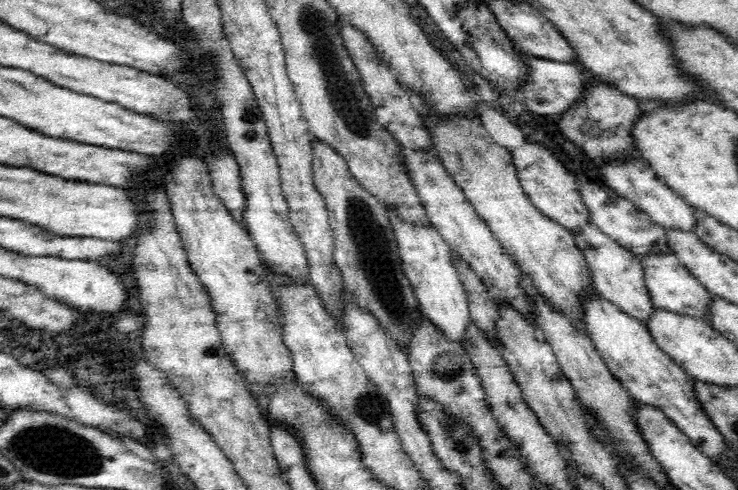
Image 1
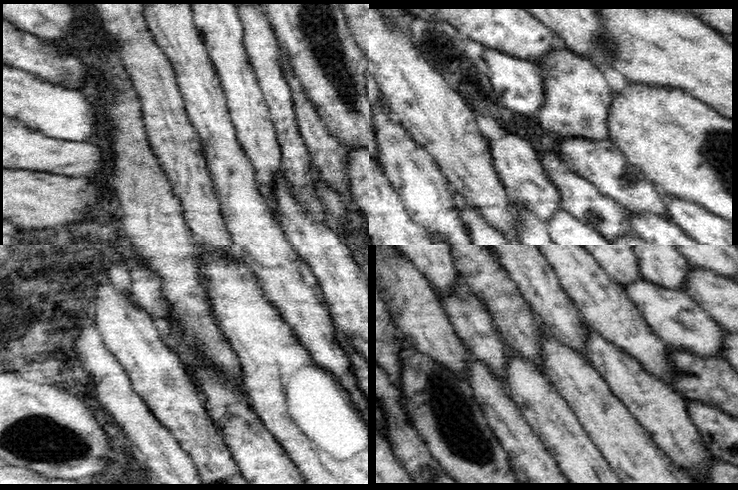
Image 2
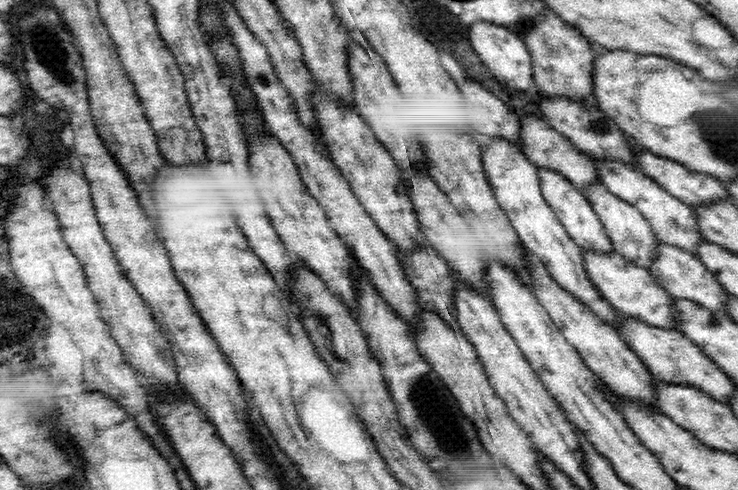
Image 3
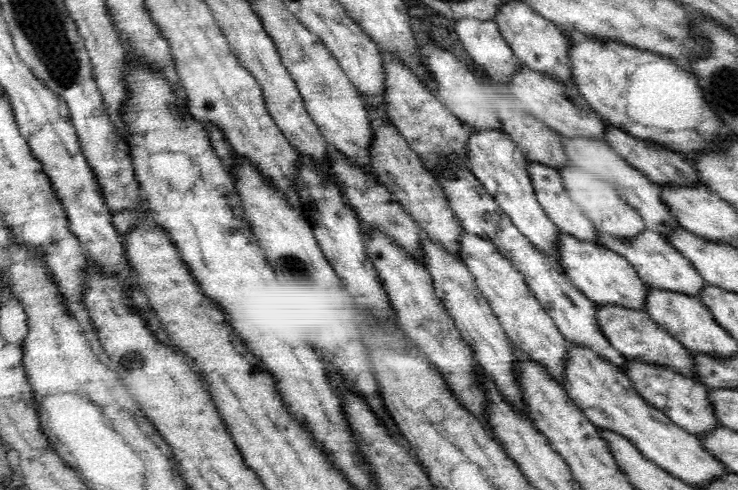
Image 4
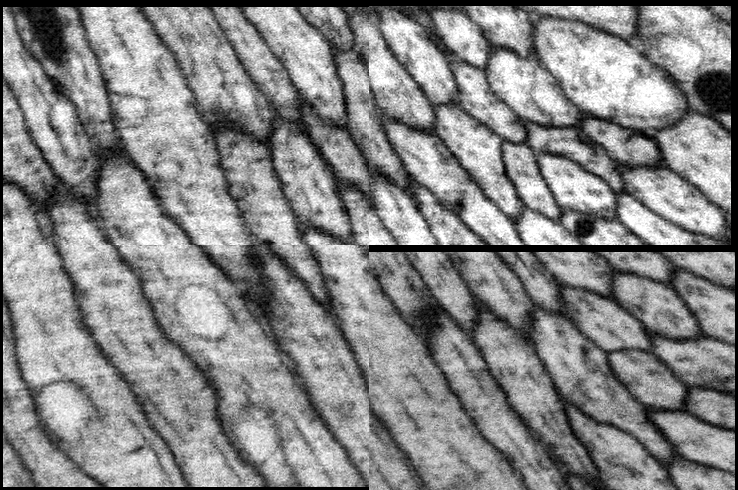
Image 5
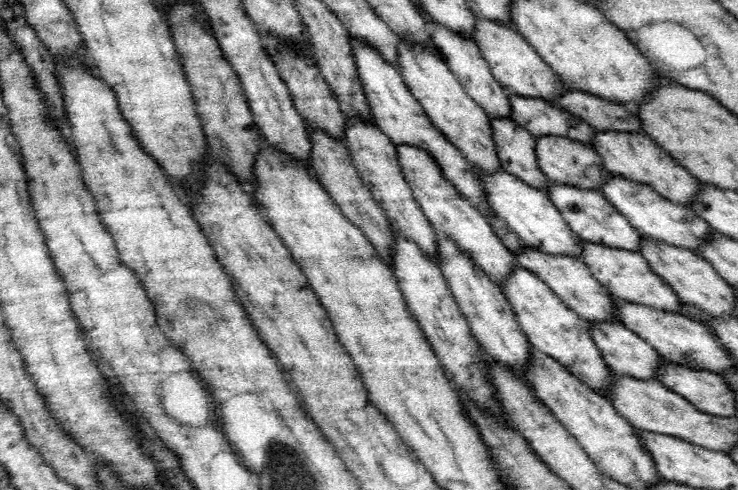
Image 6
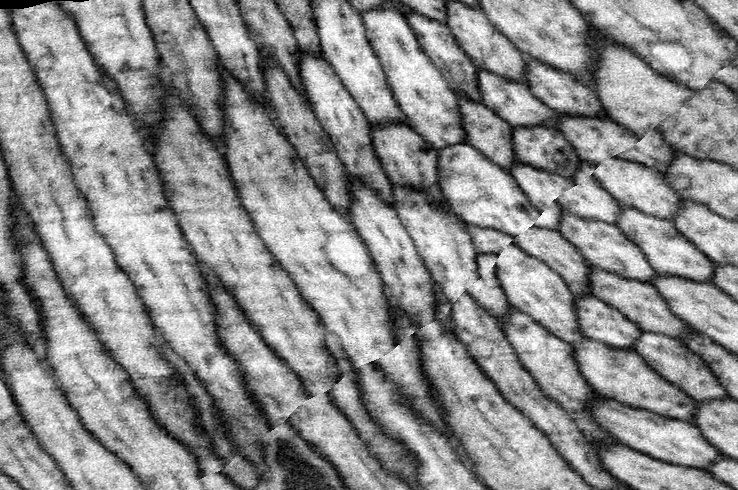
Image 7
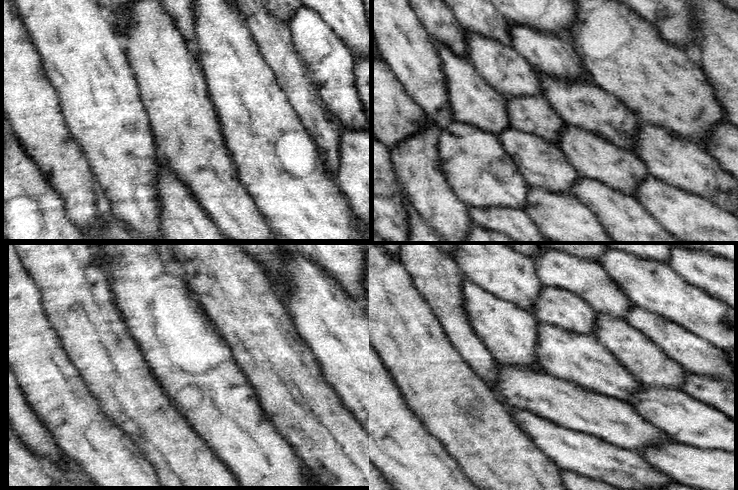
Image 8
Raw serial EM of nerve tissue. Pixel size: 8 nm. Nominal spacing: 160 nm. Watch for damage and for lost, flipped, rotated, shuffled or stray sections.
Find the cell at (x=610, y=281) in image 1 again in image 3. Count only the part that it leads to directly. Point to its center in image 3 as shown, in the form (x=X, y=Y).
(x=571, y=209)

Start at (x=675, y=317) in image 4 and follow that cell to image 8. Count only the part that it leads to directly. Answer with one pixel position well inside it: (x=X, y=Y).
(x=564, y=220)

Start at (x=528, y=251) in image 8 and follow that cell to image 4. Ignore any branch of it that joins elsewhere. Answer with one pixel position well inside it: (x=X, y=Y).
(x=635, y=335)

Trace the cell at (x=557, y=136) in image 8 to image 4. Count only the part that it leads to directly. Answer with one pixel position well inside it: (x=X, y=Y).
(x=599, y=201)

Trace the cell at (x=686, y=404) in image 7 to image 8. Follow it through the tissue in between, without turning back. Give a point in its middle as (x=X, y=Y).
(x=583, y=360)

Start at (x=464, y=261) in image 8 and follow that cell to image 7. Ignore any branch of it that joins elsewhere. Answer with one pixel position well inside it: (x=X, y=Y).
(x=531, y=286)

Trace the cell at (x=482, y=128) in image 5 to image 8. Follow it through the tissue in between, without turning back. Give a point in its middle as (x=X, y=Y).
(x=405, y=45)

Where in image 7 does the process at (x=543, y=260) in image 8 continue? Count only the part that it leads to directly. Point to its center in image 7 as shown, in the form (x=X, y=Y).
(x=641, y=303)

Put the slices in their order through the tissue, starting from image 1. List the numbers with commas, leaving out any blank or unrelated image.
1, 2, 3, 4, 5, 6, 7, 8

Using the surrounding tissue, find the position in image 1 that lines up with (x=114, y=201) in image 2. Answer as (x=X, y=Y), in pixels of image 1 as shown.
(x=112, y=197)

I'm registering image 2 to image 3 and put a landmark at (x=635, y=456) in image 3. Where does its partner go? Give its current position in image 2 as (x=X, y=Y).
(x=644, y=456)

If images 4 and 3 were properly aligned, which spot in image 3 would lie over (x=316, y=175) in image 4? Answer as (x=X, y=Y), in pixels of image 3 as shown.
(x=319, y=183)

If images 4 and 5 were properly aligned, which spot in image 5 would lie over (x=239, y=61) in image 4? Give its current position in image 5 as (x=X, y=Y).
(x=241, y=68)

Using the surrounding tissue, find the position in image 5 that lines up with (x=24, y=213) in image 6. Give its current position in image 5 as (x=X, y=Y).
(x=26, y=220)

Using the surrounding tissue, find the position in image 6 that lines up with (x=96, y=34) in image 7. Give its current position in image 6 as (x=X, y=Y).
(x=104, y=28)

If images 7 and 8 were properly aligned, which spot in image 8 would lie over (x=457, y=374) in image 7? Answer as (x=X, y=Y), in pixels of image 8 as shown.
(x=445, y=380)

